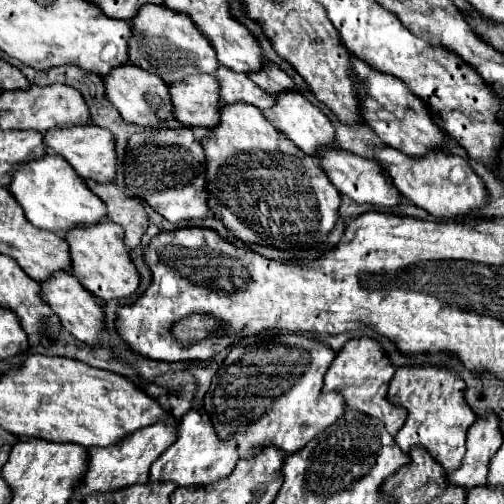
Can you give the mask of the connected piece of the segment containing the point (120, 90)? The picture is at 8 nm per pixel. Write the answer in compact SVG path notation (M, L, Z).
M123 64L101 76L101 80L105 84L107 100L119 110L121 118L129 124L157 128L159 120L165 120L171 114L171 98L167 96L167 84L151 72L145 72L133 64Z

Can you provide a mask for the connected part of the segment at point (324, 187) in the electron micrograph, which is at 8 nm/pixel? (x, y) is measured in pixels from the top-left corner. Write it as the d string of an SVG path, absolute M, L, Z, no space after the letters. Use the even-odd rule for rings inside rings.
M229 104L219 108L219 124L201 140L207 158L207 194L211 212L243 242L277 248L287 260L307 264L309 258L319 258L327 252L327 234L335 226L337 208L341 202L339 190L321 172L315 156L299 150L287 136L277 132L259 108L251 104Z

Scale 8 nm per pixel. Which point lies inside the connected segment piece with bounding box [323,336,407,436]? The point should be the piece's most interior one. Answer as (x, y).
(361, 371)

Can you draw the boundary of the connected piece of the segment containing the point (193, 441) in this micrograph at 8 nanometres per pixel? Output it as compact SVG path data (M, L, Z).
M191 408L179 422L179 436L173 446L169 446L151 466L149 482L159 480L173 480L179 486L193 486L193 484L209 484L217 482L231 474L239 460L237 442L223 440L217 436L211 422L203 420L203 414L197 408Z

